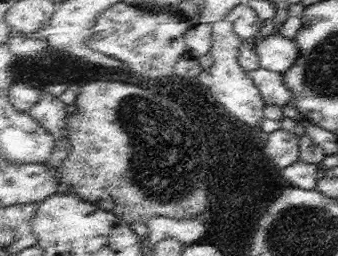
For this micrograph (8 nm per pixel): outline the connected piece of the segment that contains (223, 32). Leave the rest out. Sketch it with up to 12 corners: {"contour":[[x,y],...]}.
{"contour":[[231,19],[198,24],[191,54],[211,53],[210,92],[261,127],[267,102],[241,66],[244,39]]}

